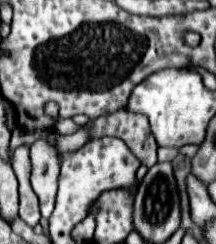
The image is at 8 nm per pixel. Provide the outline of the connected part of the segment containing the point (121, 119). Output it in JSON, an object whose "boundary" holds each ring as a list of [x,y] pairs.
{"boundary":[[[120,109],[112,115],[98,117],[92,121],[90,135],[92,137],[104,137],[104,135],[118,137],[126,141],[126,145],[130,147],[130,151],[138,157],[142,165],[152,167],[158,163],[156,159],[158,145],[150,133],[150,127],[144,115],[136,115],[126,109]]]}

